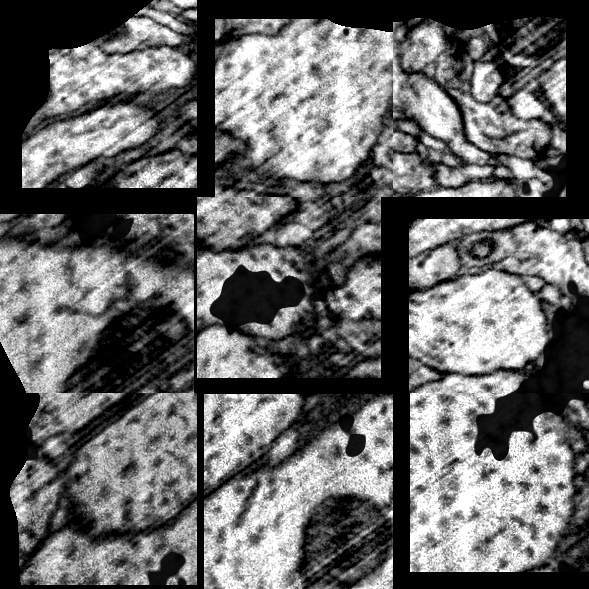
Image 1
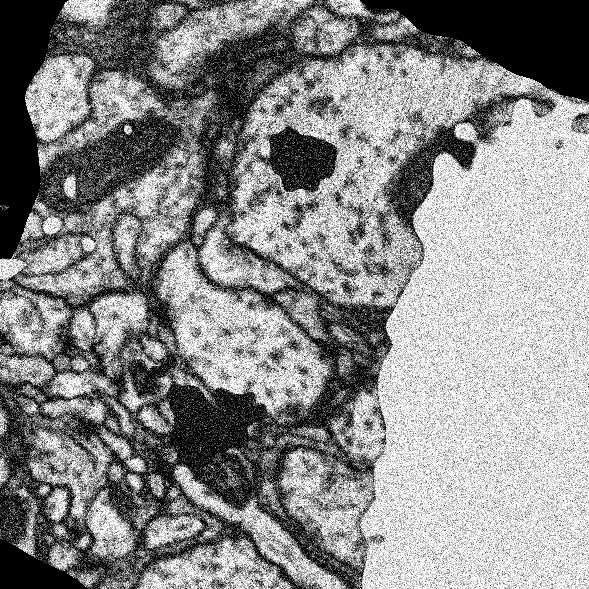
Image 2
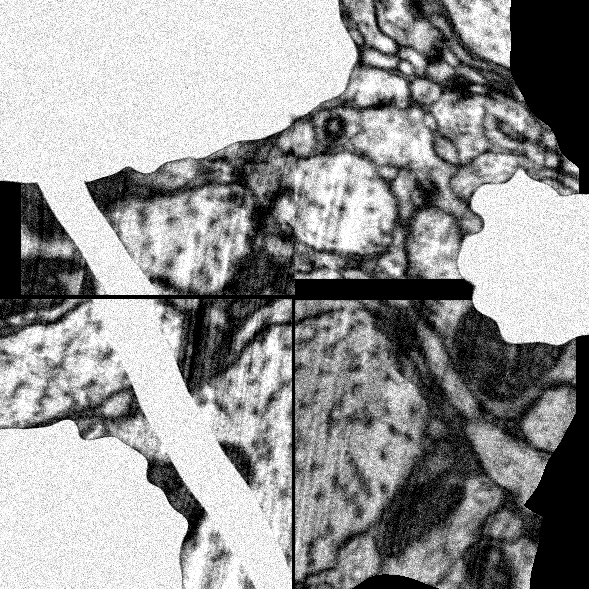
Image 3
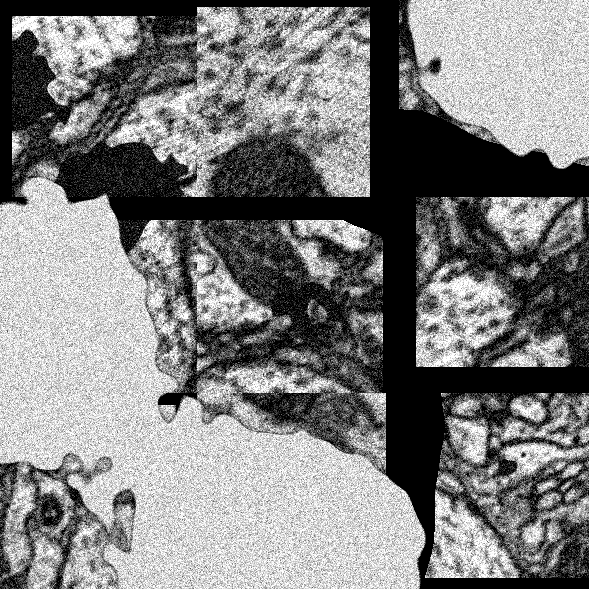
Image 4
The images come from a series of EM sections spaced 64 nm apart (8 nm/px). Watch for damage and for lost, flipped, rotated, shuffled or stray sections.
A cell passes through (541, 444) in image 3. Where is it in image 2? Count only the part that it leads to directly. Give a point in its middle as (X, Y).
(53, 102)

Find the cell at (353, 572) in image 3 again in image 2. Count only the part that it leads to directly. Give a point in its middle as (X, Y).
(318, 31)

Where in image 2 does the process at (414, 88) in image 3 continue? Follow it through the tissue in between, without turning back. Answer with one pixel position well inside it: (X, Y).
(66, 384)

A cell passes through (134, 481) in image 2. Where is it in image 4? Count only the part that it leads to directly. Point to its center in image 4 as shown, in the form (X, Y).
(540, 489)

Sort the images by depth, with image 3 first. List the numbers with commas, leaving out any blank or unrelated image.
3, 1, 4, 2

